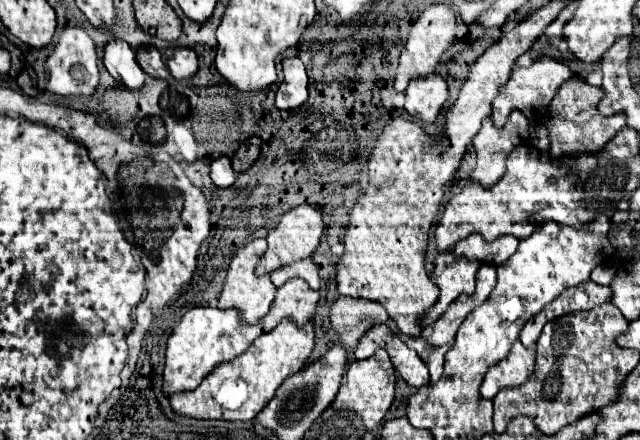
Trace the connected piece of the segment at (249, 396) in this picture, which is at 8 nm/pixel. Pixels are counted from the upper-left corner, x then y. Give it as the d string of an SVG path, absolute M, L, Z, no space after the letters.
M284 319L274 331L264 333L256 343L244 353L232 359L232 363L222 363L216 367L196 391L170 395L170 407L190 419L224 419L224 421L252 421L262 407L272 399L276 387L296 371L306 365L314 349L314 325L296 327L292 321Z

